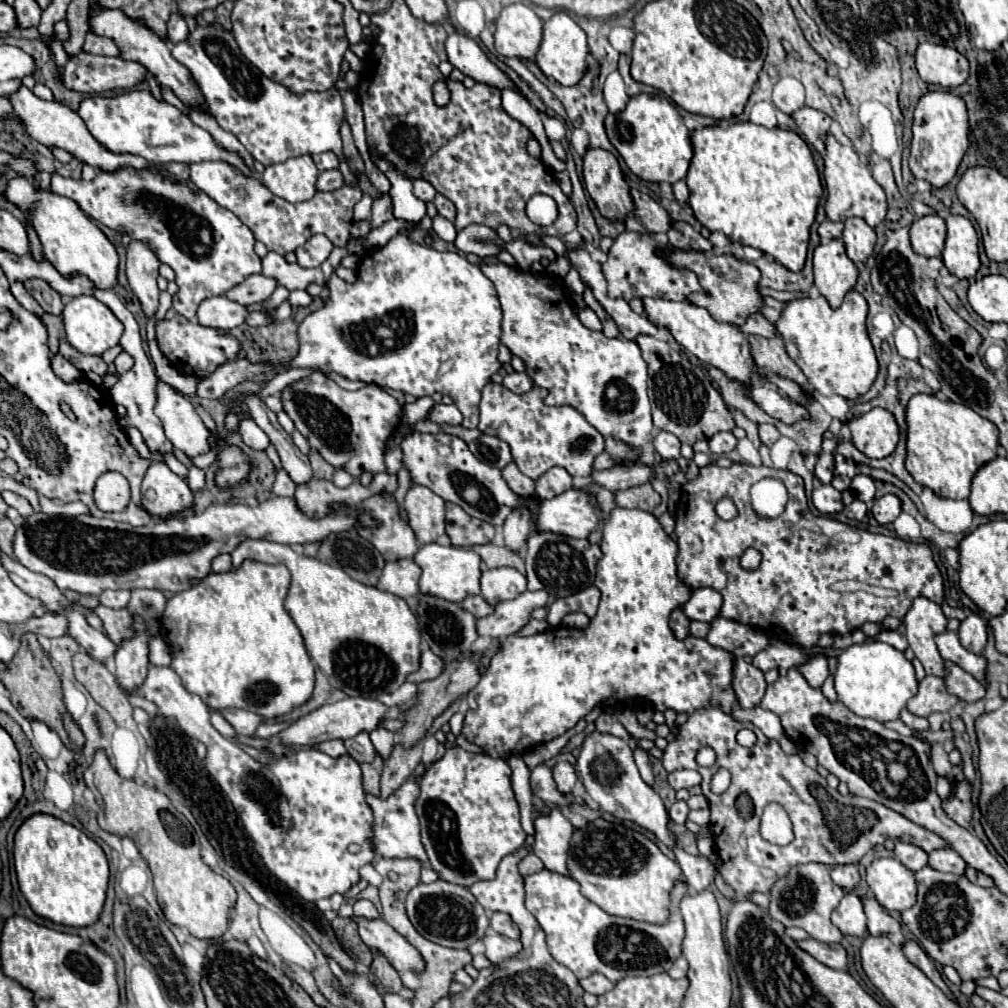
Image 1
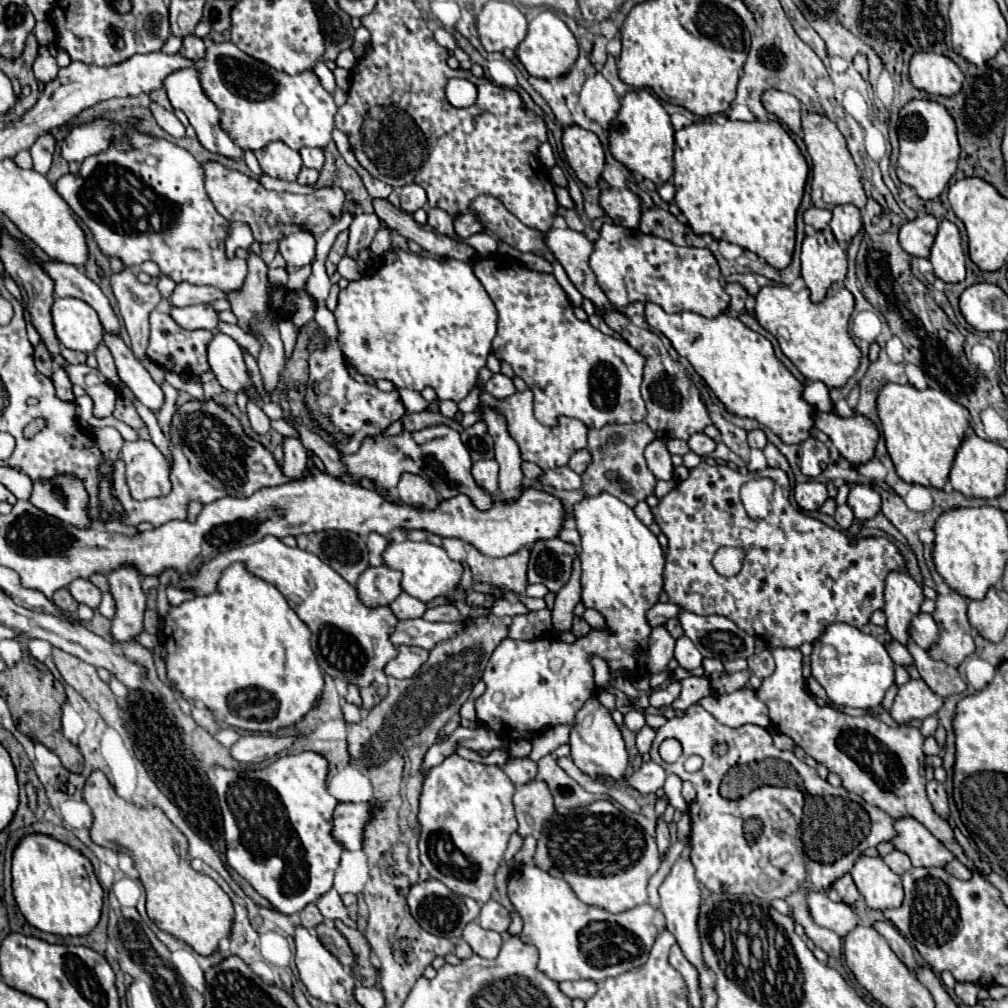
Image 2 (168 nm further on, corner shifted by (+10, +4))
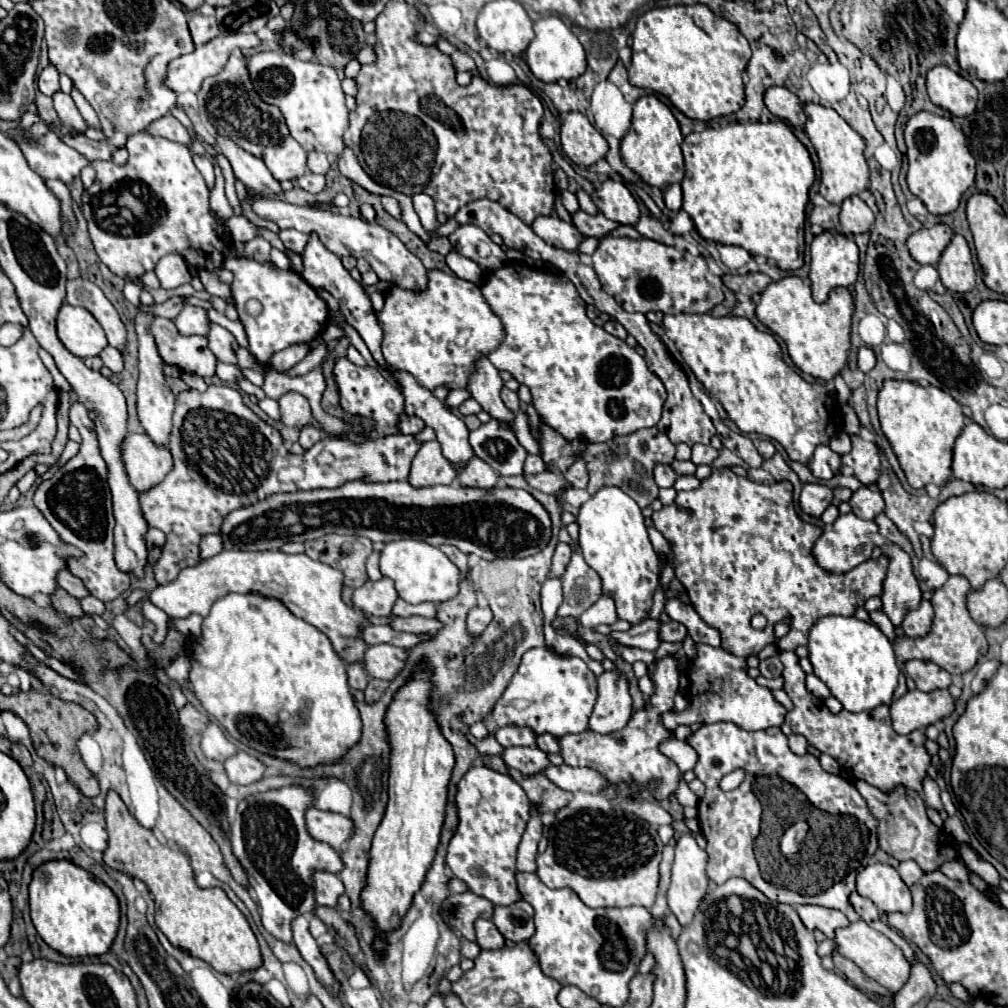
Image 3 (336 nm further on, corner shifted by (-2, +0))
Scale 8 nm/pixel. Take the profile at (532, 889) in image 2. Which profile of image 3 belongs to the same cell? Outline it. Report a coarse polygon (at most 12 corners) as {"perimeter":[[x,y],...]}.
{"perimeter":[[516,873],[542,971],[620,1007],[652,913]]}

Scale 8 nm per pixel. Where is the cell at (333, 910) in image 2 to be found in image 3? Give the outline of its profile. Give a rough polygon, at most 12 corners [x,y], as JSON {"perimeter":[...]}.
{"perimeter":[[316,873],[316,903],[336,907],[344,895],[338,875]]}

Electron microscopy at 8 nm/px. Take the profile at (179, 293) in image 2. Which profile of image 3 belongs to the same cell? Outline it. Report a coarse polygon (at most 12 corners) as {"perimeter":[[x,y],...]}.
{"perimeter":[[170,297],[160,305],[142,307],[154,315],[176,319],[186,307],[184,297]]}

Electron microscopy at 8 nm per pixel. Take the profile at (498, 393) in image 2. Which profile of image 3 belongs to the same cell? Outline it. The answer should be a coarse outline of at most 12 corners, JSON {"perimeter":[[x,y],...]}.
{"perimeter":[[504,387],[502,401],[510,411],[518,413],[520,399],[516,391]]}

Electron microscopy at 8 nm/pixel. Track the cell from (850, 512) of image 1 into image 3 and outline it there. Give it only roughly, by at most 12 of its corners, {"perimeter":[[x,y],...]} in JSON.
{"perimeter":[[840,515],[814,545],[818,565],[844,573],[872,555],[874,521]]}

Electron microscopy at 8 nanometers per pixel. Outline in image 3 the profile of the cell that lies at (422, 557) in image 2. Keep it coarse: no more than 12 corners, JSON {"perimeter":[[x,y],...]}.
{"perimeter":[[420,539],[386,543],[380,571],[408,603],[458,595],[460,569]]}

